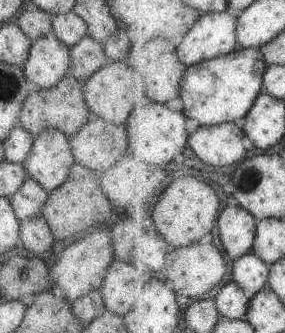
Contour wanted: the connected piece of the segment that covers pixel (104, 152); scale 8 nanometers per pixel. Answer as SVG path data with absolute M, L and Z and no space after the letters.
M91 117L69 136L68 144L75 164L101 173L126 152L127 138L123 126Z

